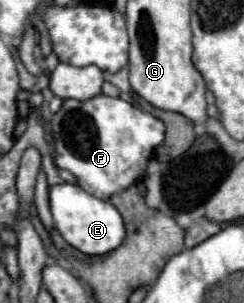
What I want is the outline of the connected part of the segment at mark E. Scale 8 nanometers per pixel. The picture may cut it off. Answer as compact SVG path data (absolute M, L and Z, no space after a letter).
M64 182L64 184L52 186L50 188L50 210L52 210L52 216L54 216L54 226L64 236L64 240L84 254L112 252L124 240L124 236L122 236L122 216L114 208L114 204L84 192L78 184Z

